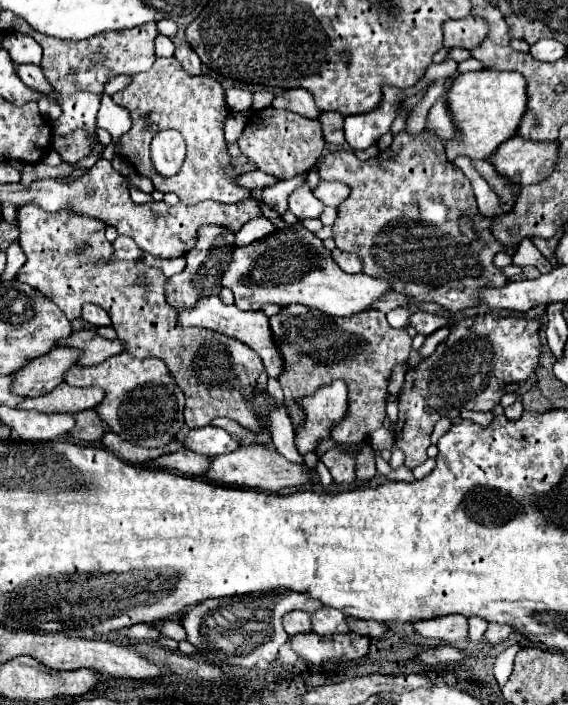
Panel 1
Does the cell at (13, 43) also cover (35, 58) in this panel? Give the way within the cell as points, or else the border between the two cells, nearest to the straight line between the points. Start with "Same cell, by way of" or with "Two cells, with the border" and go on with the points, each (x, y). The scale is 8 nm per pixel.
Same cell, by way of (27, 54)

